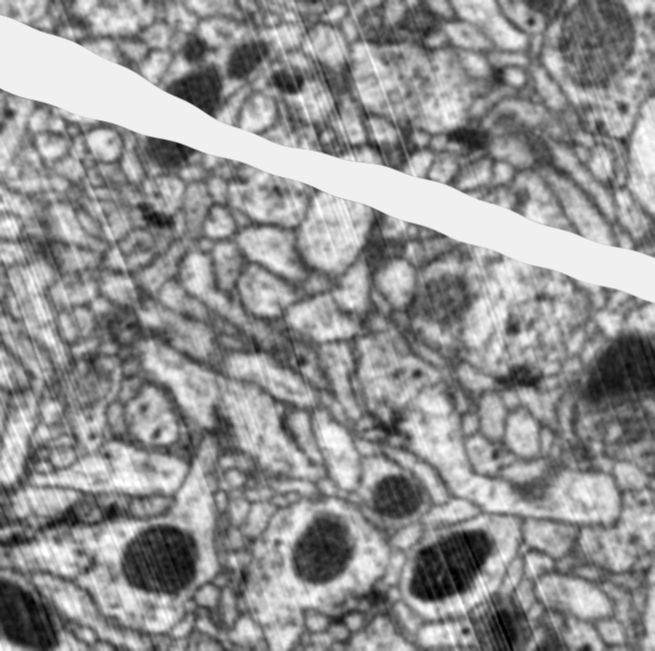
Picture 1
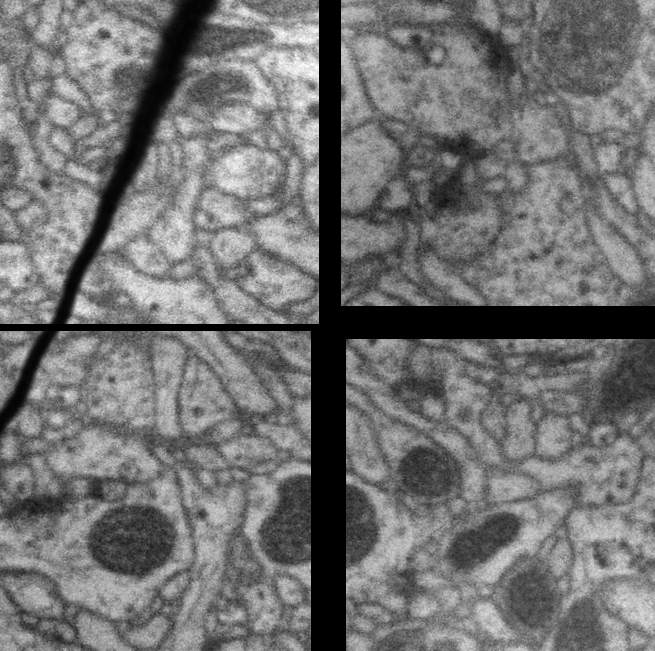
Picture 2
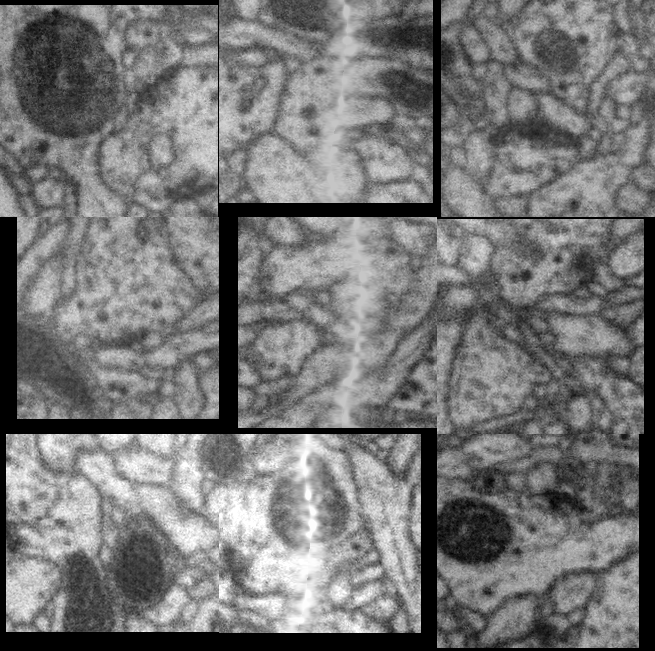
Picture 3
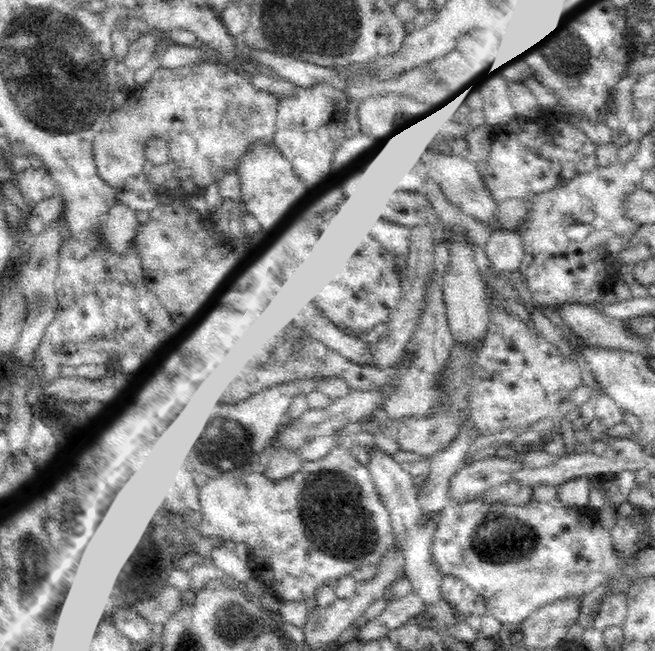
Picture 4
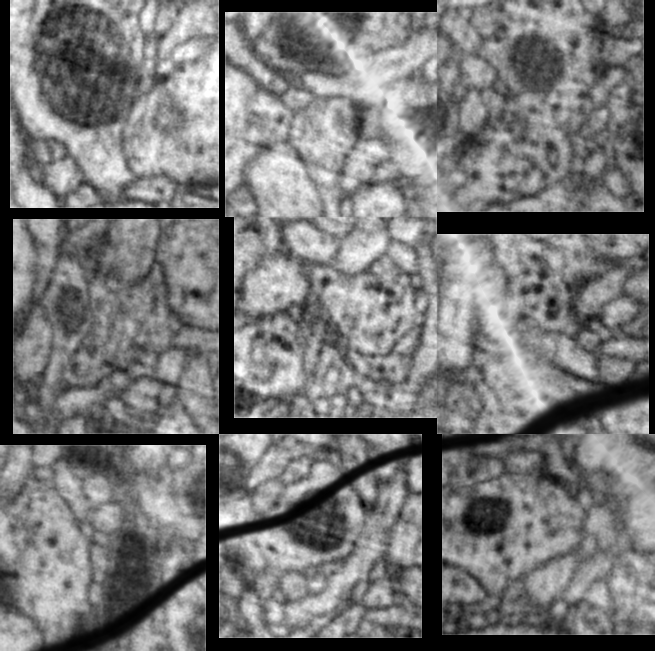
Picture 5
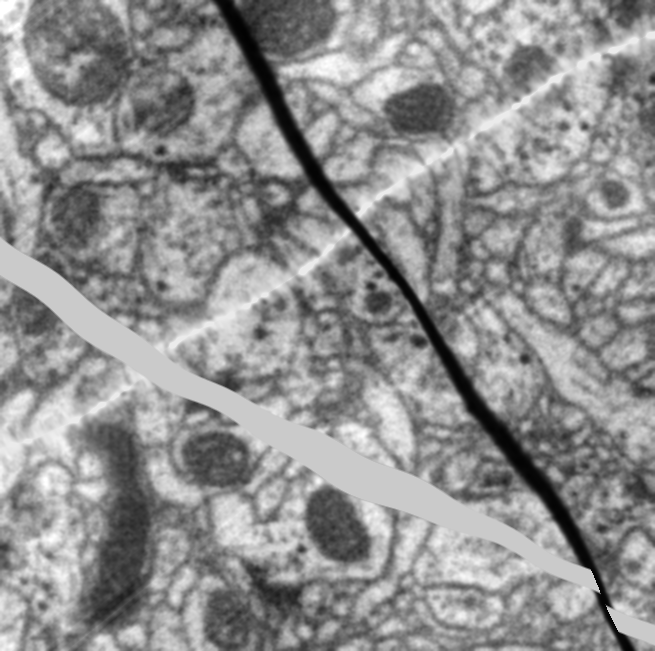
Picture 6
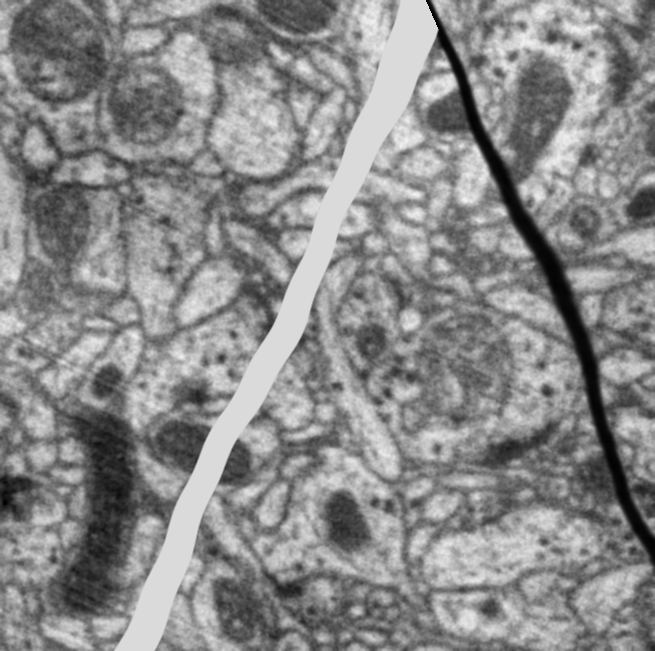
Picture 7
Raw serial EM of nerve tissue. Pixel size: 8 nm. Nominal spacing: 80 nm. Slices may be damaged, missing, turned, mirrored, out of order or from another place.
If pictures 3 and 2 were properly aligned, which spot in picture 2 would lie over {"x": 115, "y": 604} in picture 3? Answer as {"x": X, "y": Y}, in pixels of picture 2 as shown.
{"x": 559, "y": 625}

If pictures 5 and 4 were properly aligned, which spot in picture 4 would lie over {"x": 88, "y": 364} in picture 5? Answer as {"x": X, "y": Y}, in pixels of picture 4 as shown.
{"x": 57, "y": 358}

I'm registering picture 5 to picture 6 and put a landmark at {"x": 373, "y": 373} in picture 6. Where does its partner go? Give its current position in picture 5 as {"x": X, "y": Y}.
{"x": 369, "y": 411}

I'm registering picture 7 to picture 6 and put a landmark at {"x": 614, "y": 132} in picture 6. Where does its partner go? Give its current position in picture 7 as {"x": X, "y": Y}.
{"x": 602, "y": 154}

